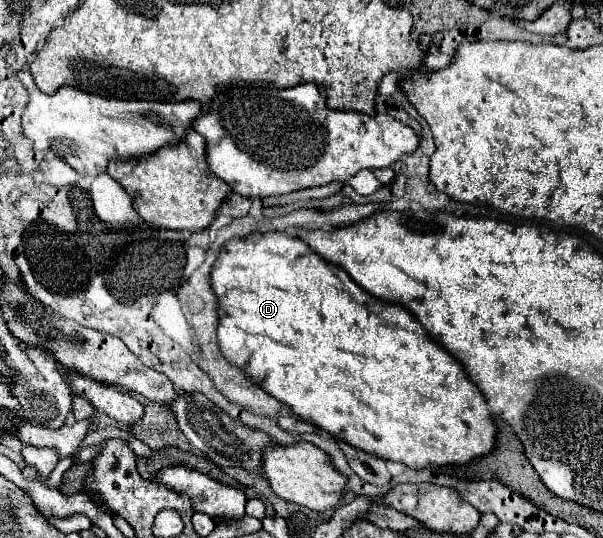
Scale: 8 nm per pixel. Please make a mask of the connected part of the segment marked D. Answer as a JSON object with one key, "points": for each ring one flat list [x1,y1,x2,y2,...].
{"points":[[252,232,246,238,230,238,224,248,218,252,218,258,212,266,212,290,218,298,218,346,222,356,242,370,248,380,260,386,268,396,276,398,280,404,288,406,290,412,302,422,310,422,332,436,340,436,340,440,348,442,354,448,376,454,382,460,402,462,410,468,426,468,426,466,446,466,446,464,466,464,476,456,488,454,494,448,494,424,490,410,484,402,482,392,468,380,462,364,458,364,438,342,430,340,426,330,406,312,402,306,386,304,376,300,338,266,324,262,316,252,312,252,300,238,292,238,284,232]]}

